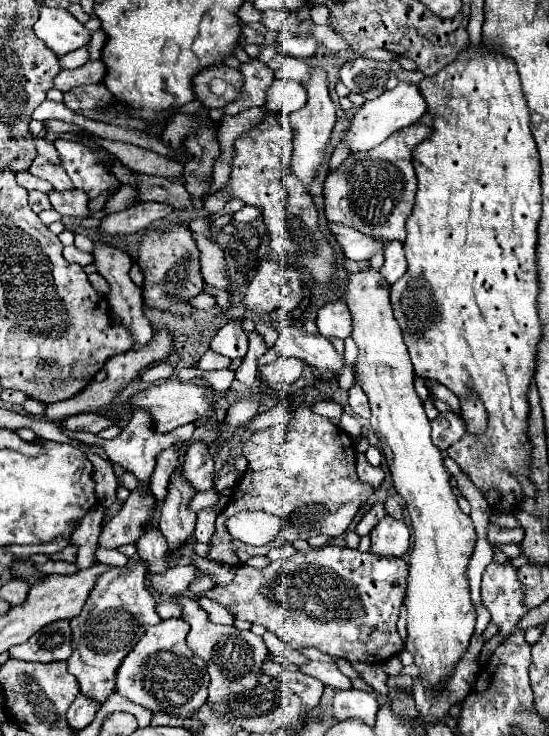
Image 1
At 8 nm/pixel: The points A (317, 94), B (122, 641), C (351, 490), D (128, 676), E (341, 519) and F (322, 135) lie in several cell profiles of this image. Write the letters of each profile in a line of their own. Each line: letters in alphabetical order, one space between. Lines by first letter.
A F
B
C E
D

